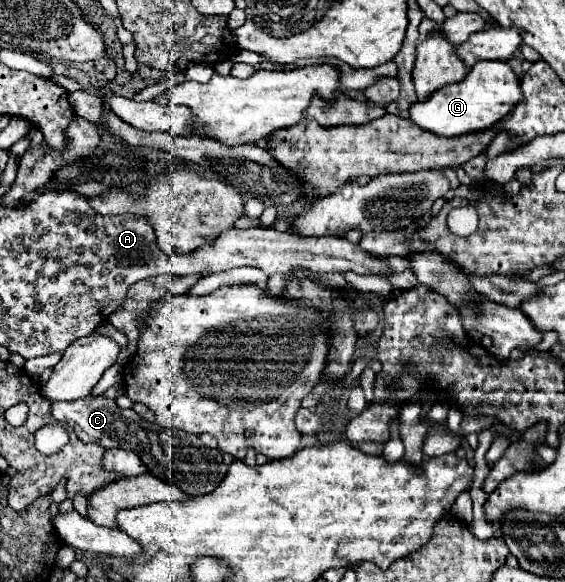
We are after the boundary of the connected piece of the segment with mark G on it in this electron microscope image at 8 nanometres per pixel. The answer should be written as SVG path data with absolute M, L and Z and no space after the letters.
M480 61L468 71L464 81L442 87L424 103L414 103L410 107L410 119L422 129L442 137L478 133L492 129L498 121L510 115L514 107L522 103L522 97L520 79L510 69L510 65L504 61Z

